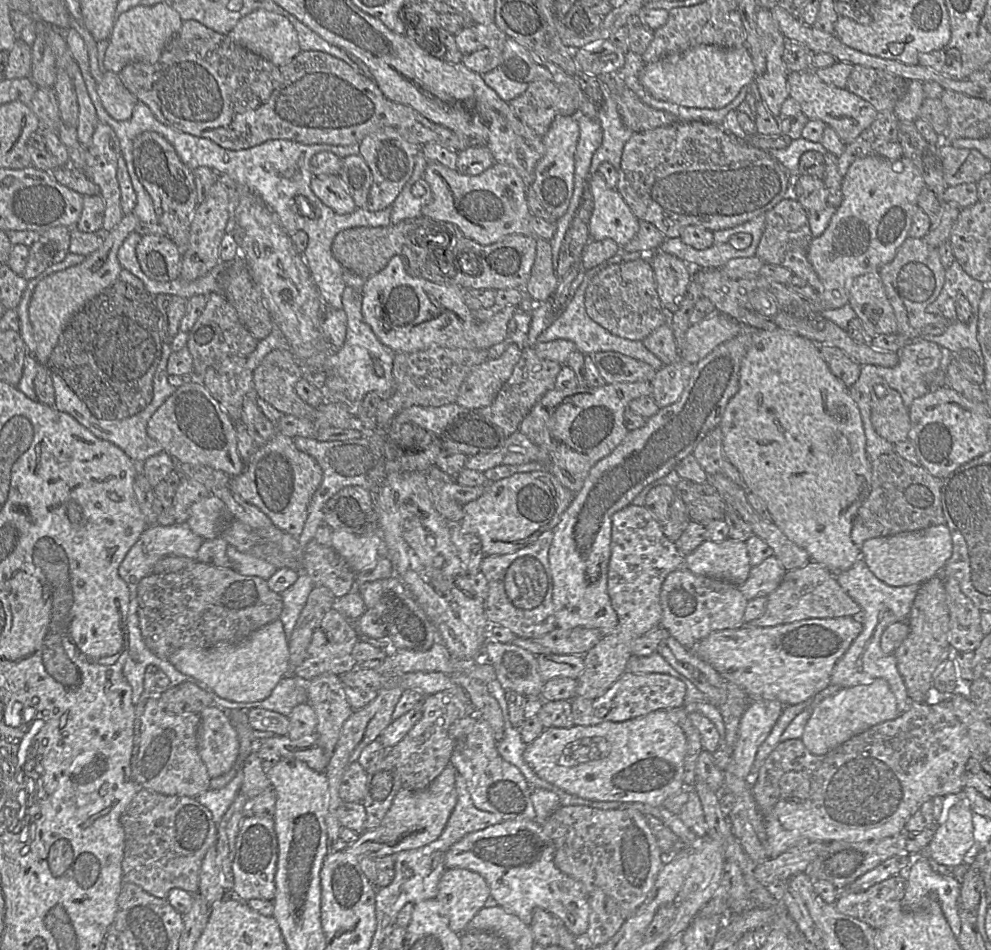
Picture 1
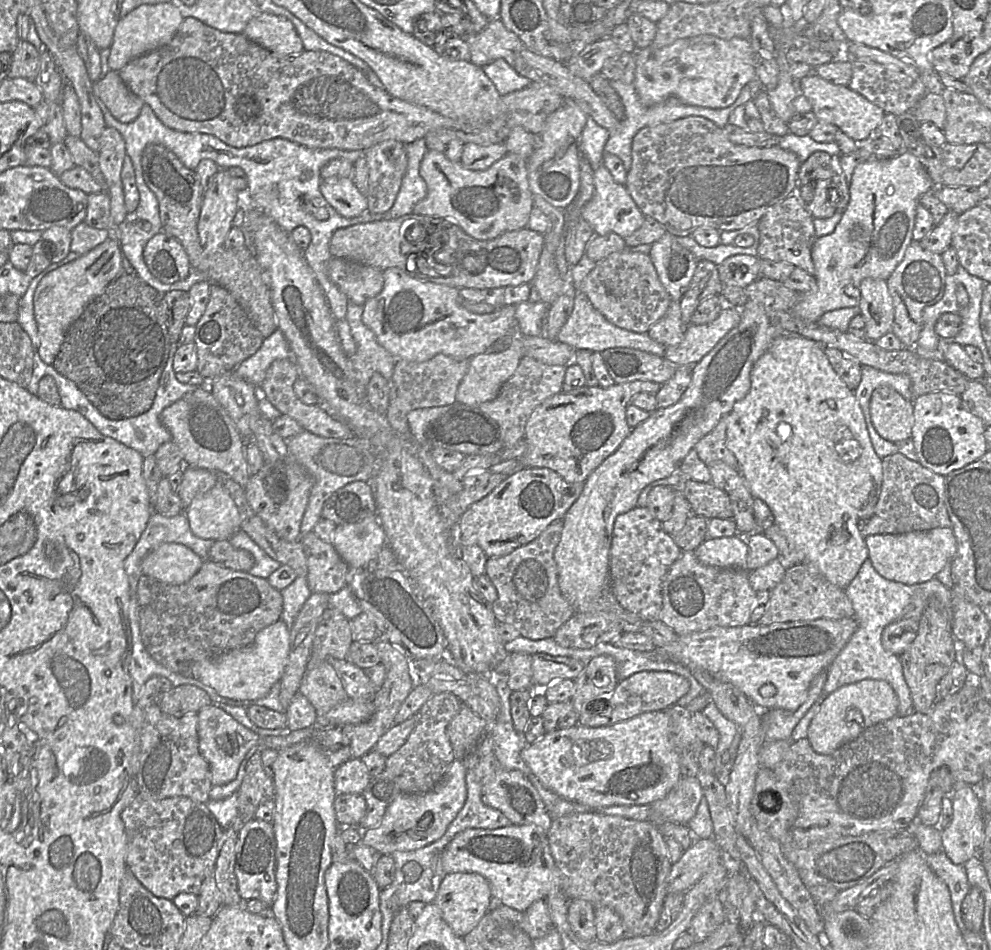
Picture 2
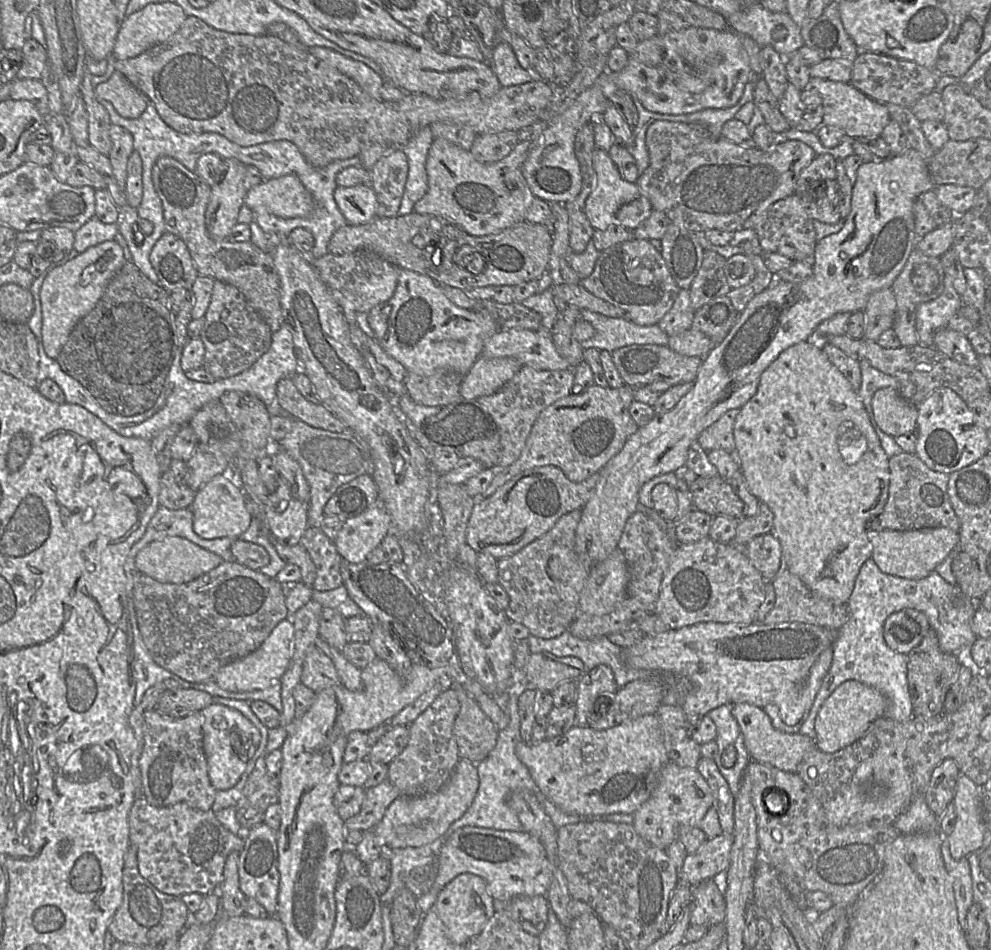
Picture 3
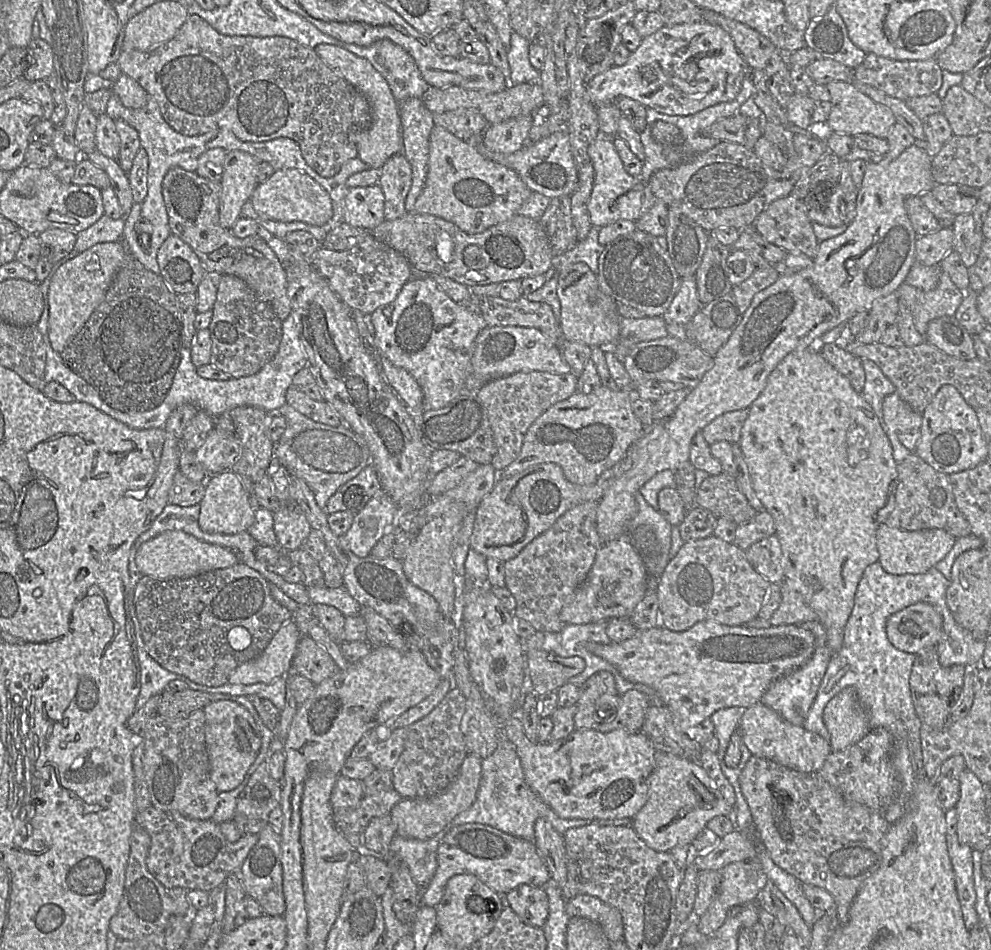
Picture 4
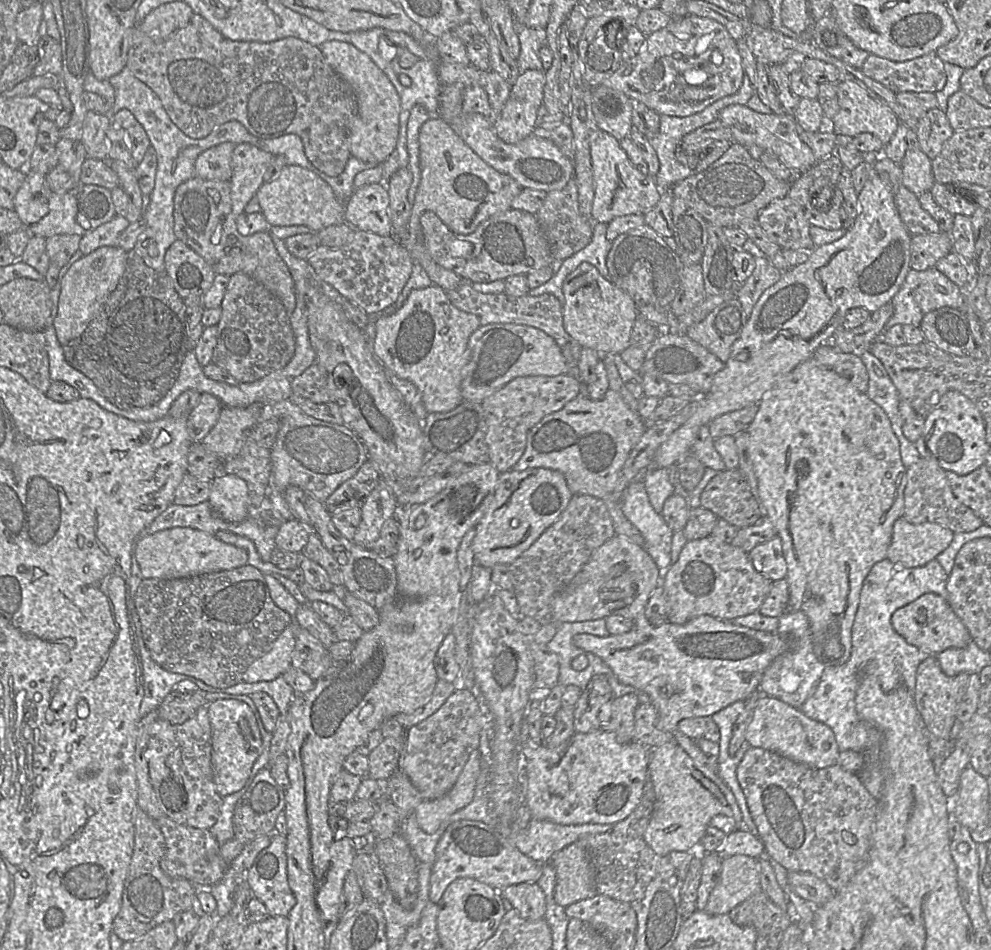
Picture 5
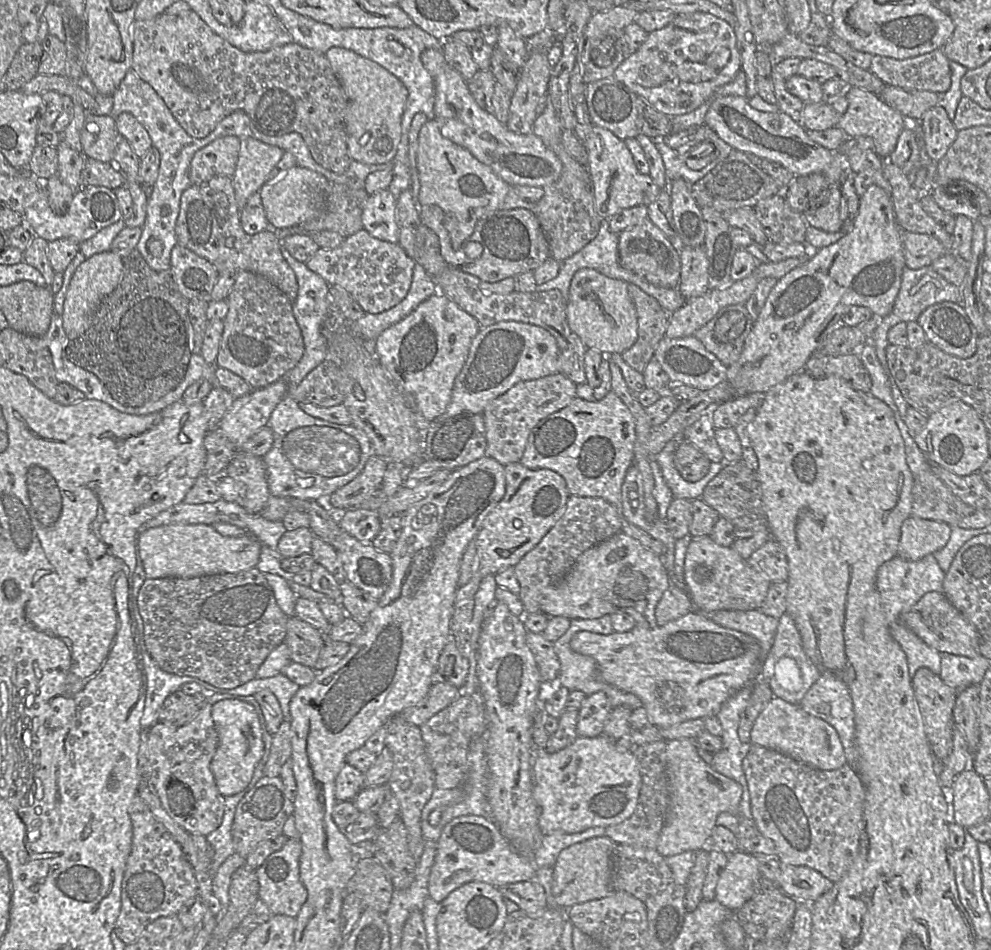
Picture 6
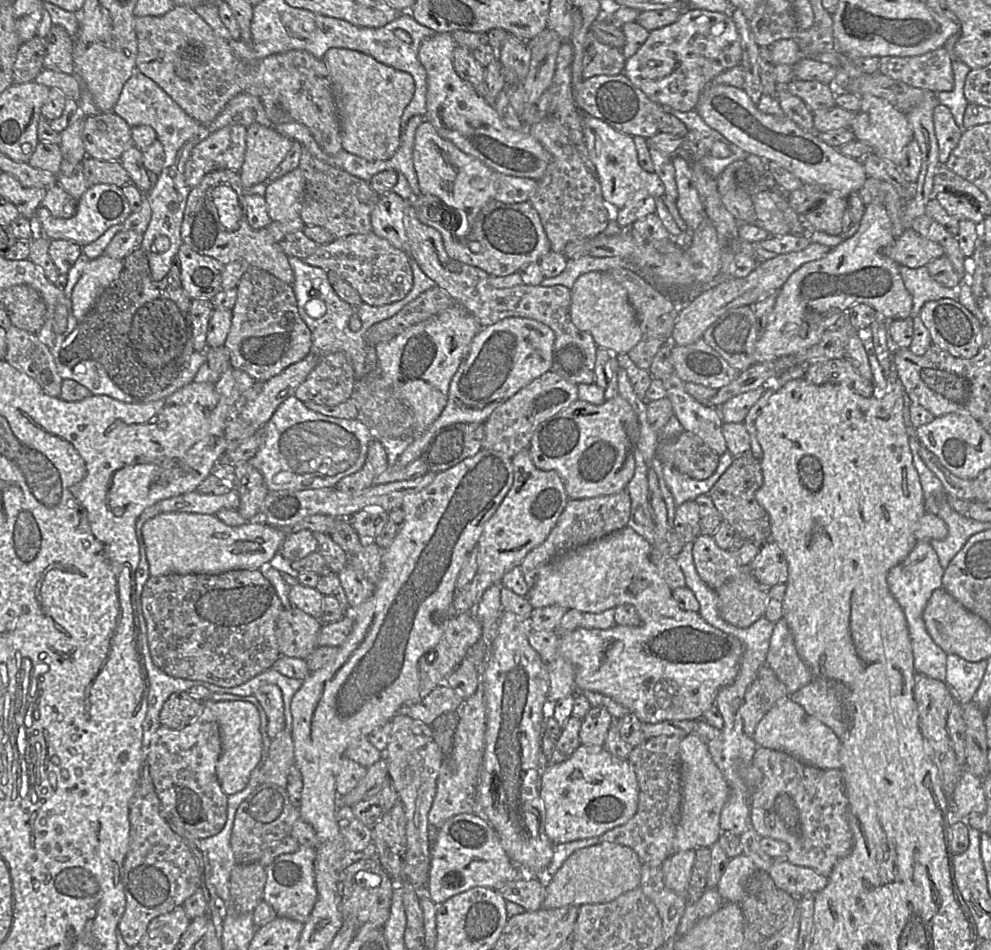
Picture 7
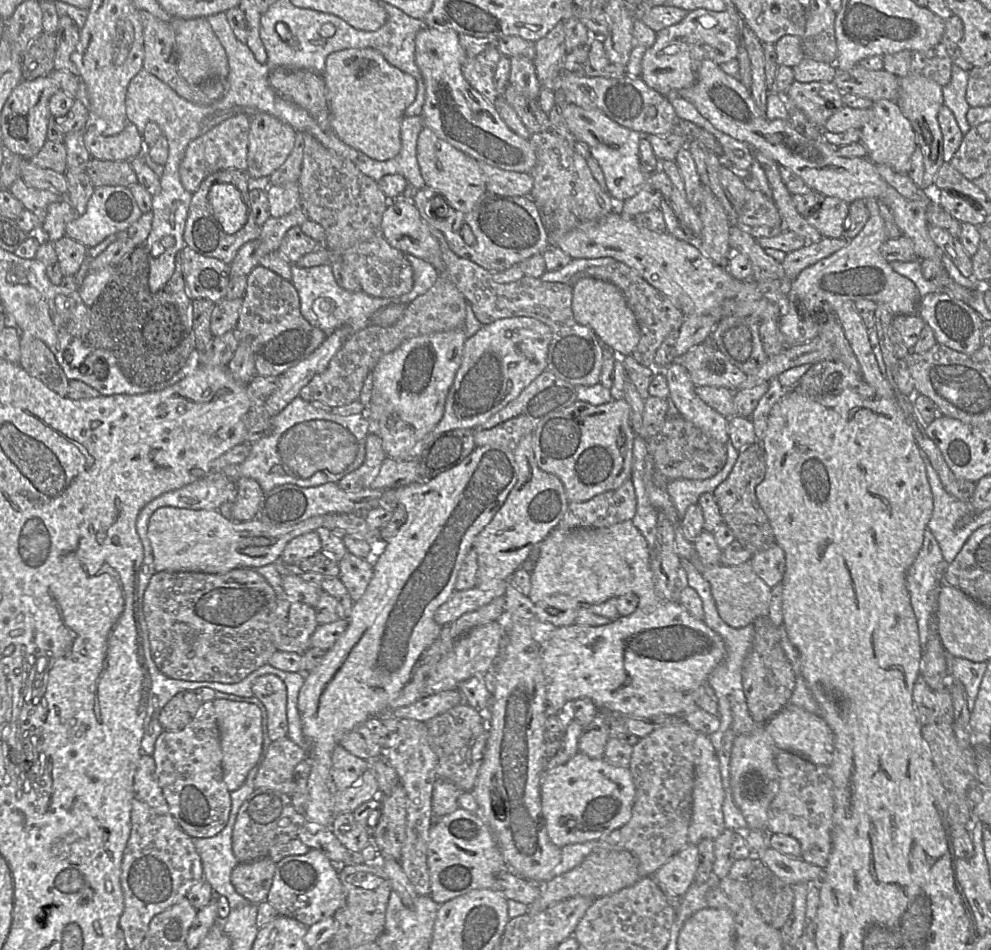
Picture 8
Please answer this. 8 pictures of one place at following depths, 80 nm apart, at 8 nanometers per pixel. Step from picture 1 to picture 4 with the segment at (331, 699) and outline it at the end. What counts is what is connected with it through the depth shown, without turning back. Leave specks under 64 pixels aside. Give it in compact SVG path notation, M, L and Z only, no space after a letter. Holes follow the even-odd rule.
M308 635L302 636L298 642L292 659L292 669L315 685L338 671L331 656Z

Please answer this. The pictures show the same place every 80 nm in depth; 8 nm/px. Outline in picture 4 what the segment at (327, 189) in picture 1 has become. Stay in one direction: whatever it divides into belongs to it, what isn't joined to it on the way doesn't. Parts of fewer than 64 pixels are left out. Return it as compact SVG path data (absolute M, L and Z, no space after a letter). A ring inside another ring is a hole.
M378 184L349 188L343 213L347 224L365 230L374 229L385 220L382 188Z

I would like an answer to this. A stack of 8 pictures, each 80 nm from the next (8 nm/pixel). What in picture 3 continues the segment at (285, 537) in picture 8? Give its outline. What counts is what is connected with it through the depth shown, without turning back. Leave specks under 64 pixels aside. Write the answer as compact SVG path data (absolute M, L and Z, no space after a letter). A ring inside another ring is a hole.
M167 537L153 541L141 549L136 557L137 569L161 583L182 584L192 581L199 576L219 566L224 560L200 546L181 537Z

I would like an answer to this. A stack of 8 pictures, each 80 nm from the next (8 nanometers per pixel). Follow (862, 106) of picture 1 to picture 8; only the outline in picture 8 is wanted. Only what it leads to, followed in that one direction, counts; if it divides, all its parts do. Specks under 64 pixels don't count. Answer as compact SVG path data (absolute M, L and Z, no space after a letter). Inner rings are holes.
M881 99L873 102L870 119L861 128L861 141L867 149L867 158L874 164L886 164L898 173L908 175L911 156L918 147L910 121L903 115L896 101Z

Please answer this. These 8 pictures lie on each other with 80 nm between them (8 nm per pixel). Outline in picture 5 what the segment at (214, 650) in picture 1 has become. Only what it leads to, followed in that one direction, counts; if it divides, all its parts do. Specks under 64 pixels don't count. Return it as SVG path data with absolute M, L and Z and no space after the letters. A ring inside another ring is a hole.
M295 622L287 626L268 652L255 660L243 674L243 682L272 681L290 667L295 647Z

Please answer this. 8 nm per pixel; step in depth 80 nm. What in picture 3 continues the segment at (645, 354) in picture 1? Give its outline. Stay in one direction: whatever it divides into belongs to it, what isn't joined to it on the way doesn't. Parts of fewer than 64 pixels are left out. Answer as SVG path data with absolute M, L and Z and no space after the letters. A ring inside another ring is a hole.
M587 309L580 310L580 319L589 322L595 330L590 339L581 342L583 349L612 352L629 345L668 344L669 336L657 324L640 326L626 318L612 318Z

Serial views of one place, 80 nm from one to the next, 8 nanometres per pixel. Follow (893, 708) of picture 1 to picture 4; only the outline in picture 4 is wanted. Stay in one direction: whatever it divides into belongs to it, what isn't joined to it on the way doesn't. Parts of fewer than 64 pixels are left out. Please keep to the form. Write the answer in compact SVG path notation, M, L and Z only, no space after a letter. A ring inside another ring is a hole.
M847 687L836 694L823 710L832 751L840 751L861 740L869 728L869 716L855 690Z

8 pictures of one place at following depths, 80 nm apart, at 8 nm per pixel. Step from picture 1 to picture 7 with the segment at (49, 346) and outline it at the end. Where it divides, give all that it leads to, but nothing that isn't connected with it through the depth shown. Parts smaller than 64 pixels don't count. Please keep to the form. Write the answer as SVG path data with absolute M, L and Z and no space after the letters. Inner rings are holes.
M103 254L90 260L71 293L72 313L78 322L92 310L100 294L120 275L123 261Z

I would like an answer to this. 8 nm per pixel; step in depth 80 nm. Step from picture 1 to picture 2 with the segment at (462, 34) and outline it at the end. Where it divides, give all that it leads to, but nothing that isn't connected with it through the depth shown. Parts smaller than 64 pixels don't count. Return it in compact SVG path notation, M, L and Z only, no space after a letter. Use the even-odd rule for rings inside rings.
M500 19L490 20L481 32L464 38L470 48L470 62L479 67L485 67L500 58L513 66L516 55L526 48Z

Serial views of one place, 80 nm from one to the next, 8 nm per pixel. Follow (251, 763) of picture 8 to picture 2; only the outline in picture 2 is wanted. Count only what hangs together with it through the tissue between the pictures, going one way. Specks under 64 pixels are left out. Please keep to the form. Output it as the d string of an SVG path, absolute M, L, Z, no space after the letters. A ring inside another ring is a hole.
M211 703L198 713L198 743L201 756L210 768L212 785L225 785L237 776L239 767L249 750L257 745L260 736L238 723L218 705Z

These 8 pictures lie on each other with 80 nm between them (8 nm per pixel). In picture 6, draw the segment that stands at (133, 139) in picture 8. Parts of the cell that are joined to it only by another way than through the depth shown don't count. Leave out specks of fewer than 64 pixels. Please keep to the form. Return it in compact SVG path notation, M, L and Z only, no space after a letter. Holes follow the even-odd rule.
M86 113L81 131L82 153L86 158L112 163L120 134L111 115Z

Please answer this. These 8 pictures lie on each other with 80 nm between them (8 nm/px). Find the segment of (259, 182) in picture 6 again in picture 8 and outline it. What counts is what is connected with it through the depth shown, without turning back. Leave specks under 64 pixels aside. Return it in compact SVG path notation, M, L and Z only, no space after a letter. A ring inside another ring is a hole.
M260 112L251 117L247 169L249 178L269 177L291 153L297 132L275 116Z

